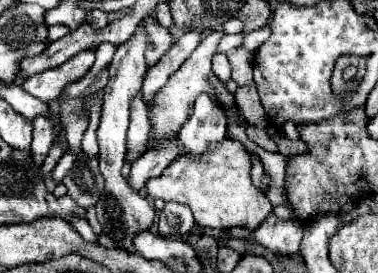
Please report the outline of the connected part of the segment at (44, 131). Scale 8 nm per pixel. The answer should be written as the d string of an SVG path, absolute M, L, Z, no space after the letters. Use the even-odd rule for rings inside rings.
M38 116L34 122L34 140L32 140L32 154L36 164L40 166L48 154L48 150L52 148L52 122L44 116Z

